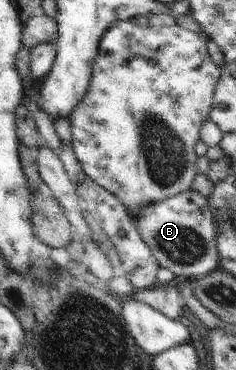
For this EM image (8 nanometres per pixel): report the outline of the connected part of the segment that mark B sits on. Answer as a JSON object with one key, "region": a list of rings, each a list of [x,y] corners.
{"region":[[[188,190],[158,201],[156,205],[146,205],[140,215],[133,219],[142,241],[148,245],[159,267],[170,269],[177,280],[199,279],[220,269],[220,255],[217,247],[213,207],[207,198]]]}

